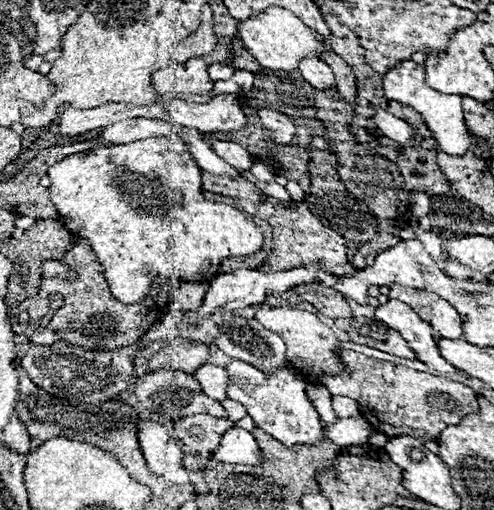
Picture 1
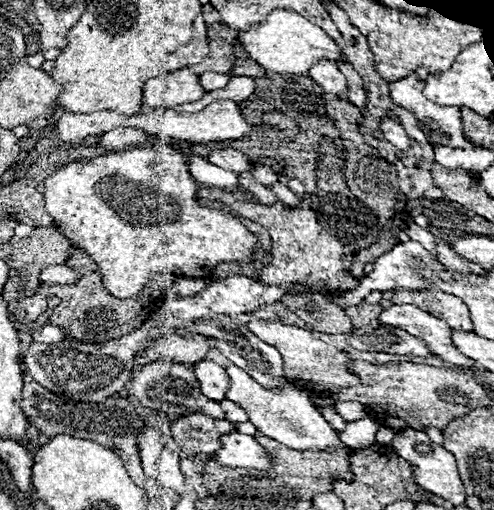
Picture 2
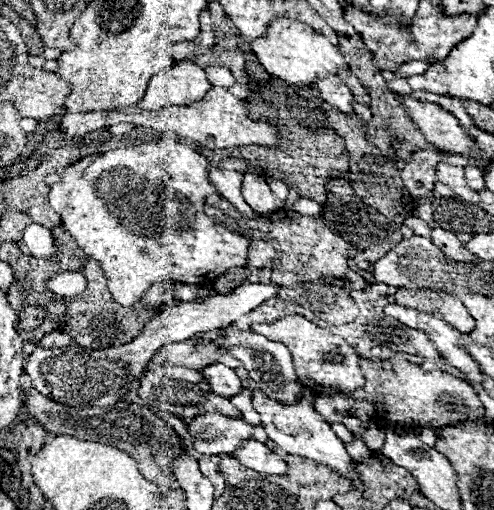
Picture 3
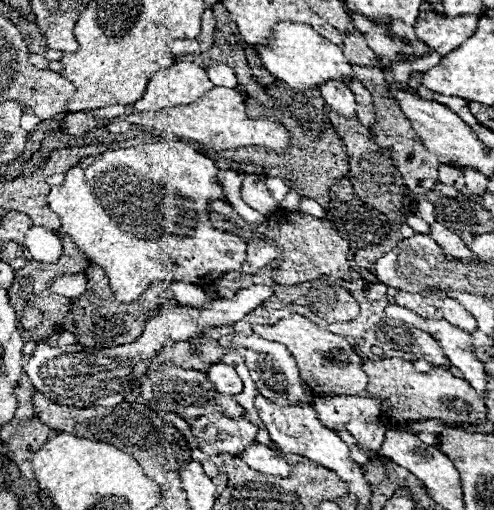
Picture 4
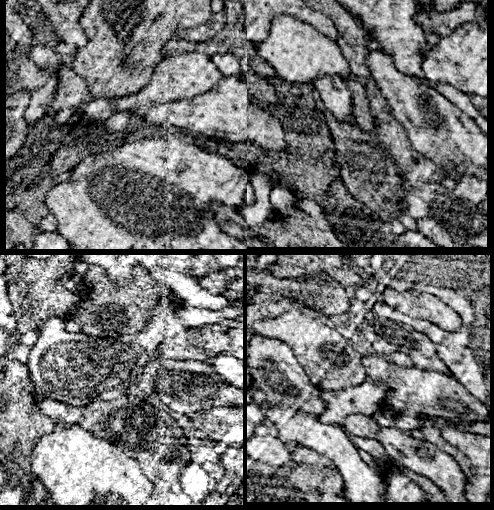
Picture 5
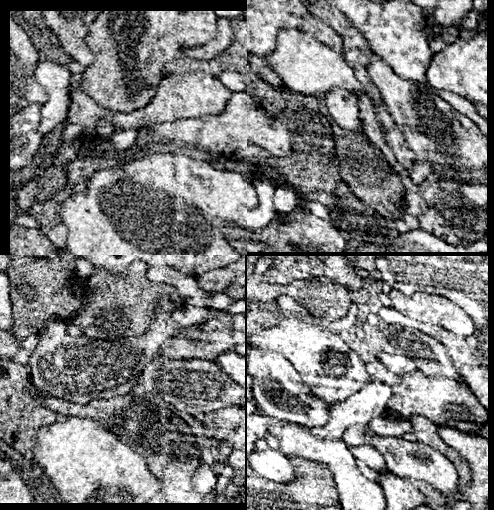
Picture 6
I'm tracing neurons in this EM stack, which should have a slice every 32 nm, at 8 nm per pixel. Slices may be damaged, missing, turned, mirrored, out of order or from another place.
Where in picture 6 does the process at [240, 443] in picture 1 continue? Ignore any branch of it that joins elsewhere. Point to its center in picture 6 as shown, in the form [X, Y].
[273, 466]

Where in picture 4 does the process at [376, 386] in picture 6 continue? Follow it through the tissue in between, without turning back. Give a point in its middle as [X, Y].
[334, 410]

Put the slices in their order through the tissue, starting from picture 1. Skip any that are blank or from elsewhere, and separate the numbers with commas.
1, 2, 3, 4, 5, 6

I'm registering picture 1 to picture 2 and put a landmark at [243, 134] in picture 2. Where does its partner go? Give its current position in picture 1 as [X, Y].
[245, 130]

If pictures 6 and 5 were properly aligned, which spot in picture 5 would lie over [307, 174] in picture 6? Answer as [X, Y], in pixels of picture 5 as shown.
[303, 172]

